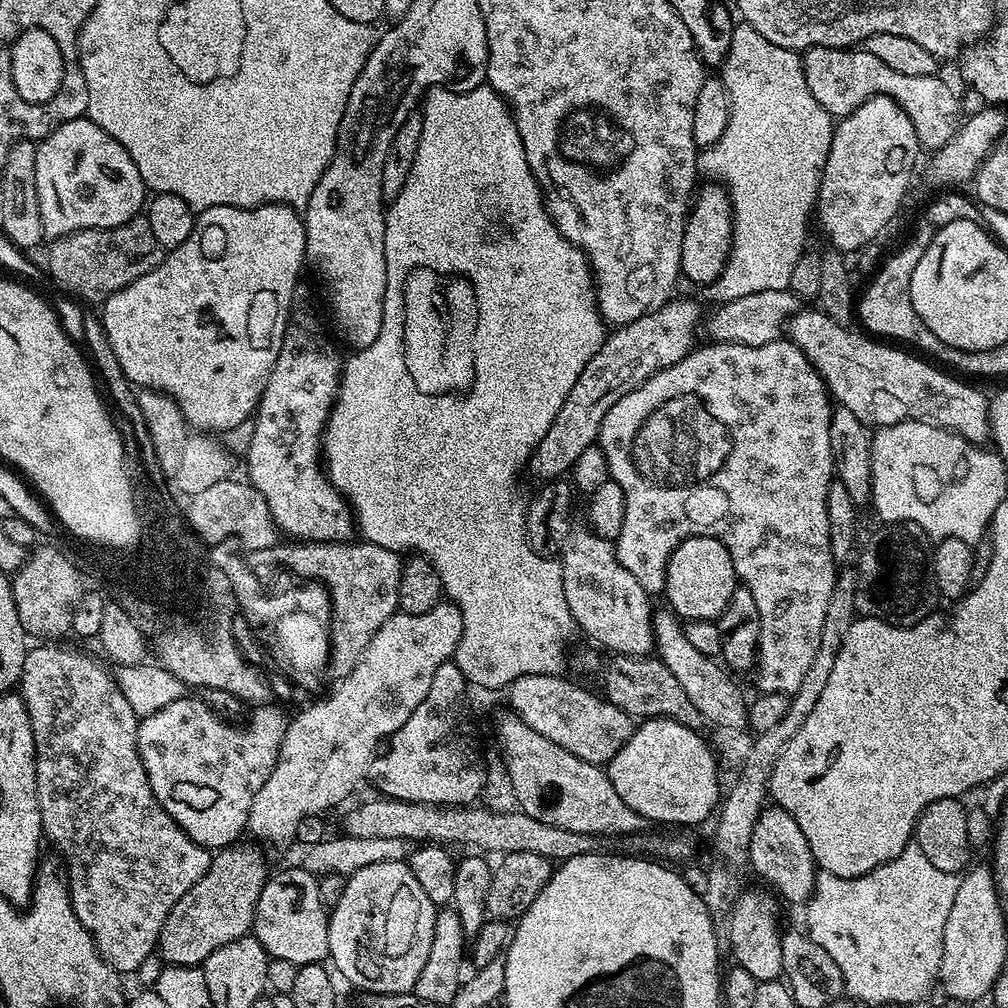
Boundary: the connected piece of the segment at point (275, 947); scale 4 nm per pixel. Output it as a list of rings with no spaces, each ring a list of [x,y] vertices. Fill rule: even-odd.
[[[297,866],[297,868],[288,868],[285,872],[273,871],[269,875],[258,898],[252,932],[271,959],[294,962],[297,966],[319,964],[328,956],[328,918],[329,913],[322,906],[322,902],[318,902],[317,877],[303,866]]]

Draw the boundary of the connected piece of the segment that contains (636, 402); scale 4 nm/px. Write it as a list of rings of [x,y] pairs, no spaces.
[[[781,338],[774,342],[766,342],[766,346],[742,346],[741,344],[722,344],[708,342],[688,353],[682,362],[670,366],[666,370],[654,373],[646,382],[642,382],[630,394],[618,398],[610,410],[606,410],[606,418],[602,418],[600,427],[600,448],[604,452],[604,461],[608,463],[609,477],[622,488],[626,498],[626,514],[620,533],[614,541],[616,557],[634,578],[650,594],[660,594],[664,590],[666,566],[670,554],[691,536],[712,536],[721,540],[730,550],[730,558],[734,562],[737,581],[754,594],[754,602],[758,602],[760,615],[760,650],[754,665],[757,689],[760,692],[781,692],[791,697],[798,690],[802,678],[809,672],[813,664],[814,654],[818,651],[819,639],[822,635],[822,622],[825,621],[826,606],[829,605],[831,591],[838,575],[838,564],[832,559],[830,546],[829,523],[826,514],[826,494],[834,479],[832,463],[832,447],[830,446],[830,418],[834,401],[824,379],[814,370],[814,366],[794,346],[791,340]]]

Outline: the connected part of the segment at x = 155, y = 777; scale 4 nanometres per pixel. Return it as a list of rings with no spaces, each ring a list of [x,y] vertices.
[[[184,695],[137,723],[138,754],[162,810],[166,810],[194,842],[209,850],[219,850],[237,843],[243,837],[240,835],[245,835],[254,794],[262,790],[262,782],[266,782],[274,770],[289,717],[269,702],[251,709],[252,717],[245,728],[231,728],[233,725],[217,715],[211,705],[192,696]]]

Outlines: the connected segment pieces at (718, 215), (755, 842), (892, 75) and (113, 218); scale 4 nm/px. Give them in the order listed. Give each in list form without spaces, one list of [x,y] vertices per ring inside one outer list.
[[[708,182],[695,193],[690,204],[688,219],[684,222],[684,237],[682,238],[682,254],[680,255],[680,270],[683,279],[692,284],[703,286],[712,284],[722,274],[724,267],[728,265],[728,251],[732,248],[732,203],[728,200],[728,192],[718,182]]]
[[[768,806],[760,813],[750,838],[749,862],[751,871],[756,871],[781,901],[803,905],[812,896],[818,871],[816,859],[812,856],[810,842],[806,842],[806,834],[802,834],[802,826],[798,826],[786,810]]]
[[[806,48],[802,52],[802,63],[810,94],[814,94],[818,106],[825,108],[834,118],[849,116],[872,96],[889,96],[899,108],[906,110],[910,122],[914,122],[916,137],[924,150],[941,148],[961,123],[960,100],[955,90],[940,80],[939,75],[898,74],[898,70],[890,70],[890,66],[874,58],[874,54],[852,48]]]
[[[92,120],[62,122],[62,126],[37,143],[36,150],[34,179],[45,237],[68,236],[87,228],[122,226],[141,215],[146,189],[134,158]]]

